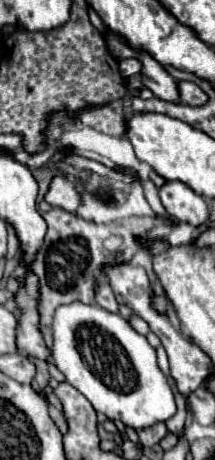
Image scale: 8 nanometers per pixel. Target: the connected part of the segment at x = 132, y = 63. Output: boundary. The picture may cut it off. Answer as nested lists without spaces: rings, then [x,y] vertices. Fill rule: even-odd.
[[[135,58],[121,60],[121,62],[119,62],[119,70],[121,70],[121,76],[127,80],[127,78],[131,78],[131,76],[135,76],[135,74],[141,72],[141,62],[135,60]]]

